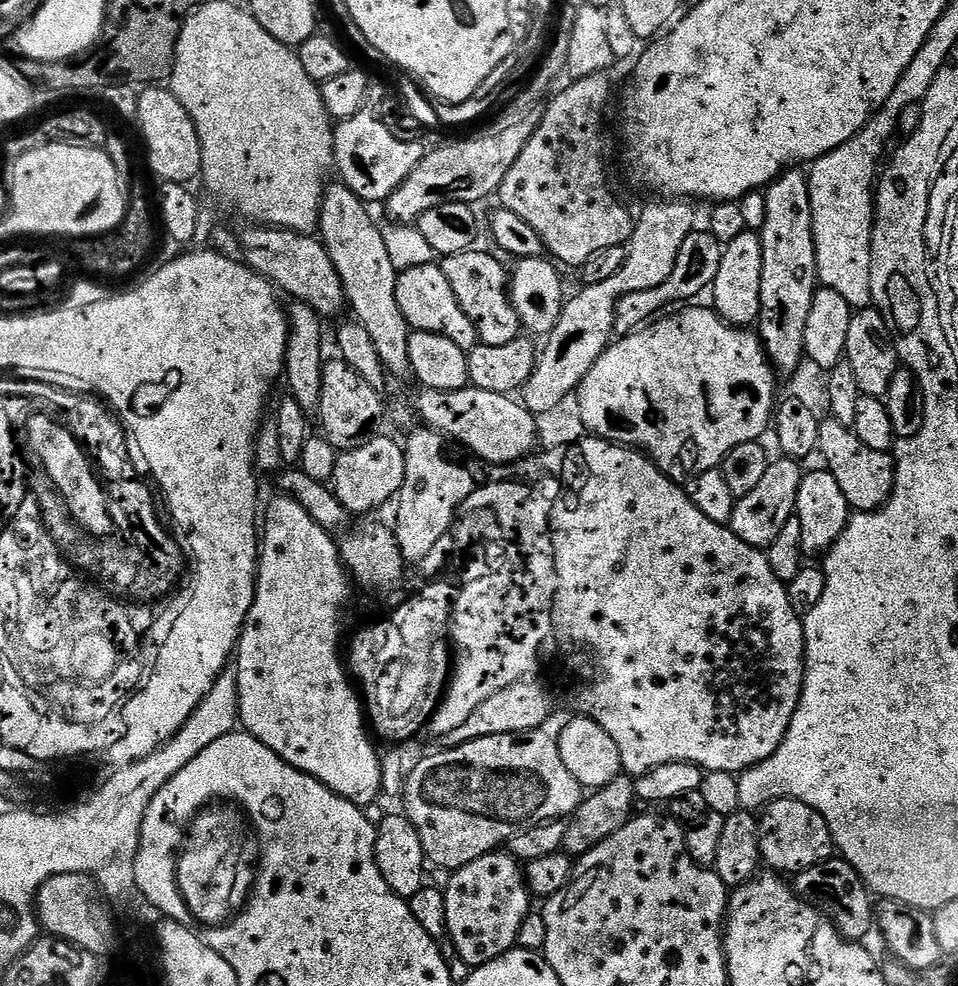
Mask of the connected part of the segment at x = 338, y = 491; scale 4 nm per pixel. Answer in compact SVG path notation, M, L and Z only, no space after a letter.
M375 435L357 448L347 449L335 462L330 486L345 510L351 515L376 512L384 503L395 499L405 481L405 456L401 443Z

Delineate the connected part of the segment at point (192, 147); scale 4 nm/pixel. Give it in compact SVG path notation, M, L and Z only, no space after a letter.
M148 86L137 95L138 114L135 123L140 124L144 135L144 148L148 151L148 164L157 176L157 181L165 184L193 183L192 179L201 175L202 146L198 142L198 130L186 114L182 102L167 87Z

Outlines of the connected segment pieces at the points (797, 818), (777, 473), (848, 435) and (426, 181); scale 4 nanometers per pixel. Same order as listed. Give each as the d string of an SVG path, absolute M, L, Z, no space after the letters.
M774 800L763 809L760 821L760 859L777 873L799 874L813 868L823 860L833 859L832 835L826 826L826 818L810 806L797 800Z
M787 458L779 459L773 459L769 463L762 482L758 482L756 489L750 490L750 494L739 497L734 506L730 525L732 533L742 538L742 542L746 542L751 548L761 550L769 548L774 538L778 538L782 526L786 526L786 522L796 511L796 499L802 477L801 465Z
M831 418L820 420L818 452L819 455L824 455L823 463L837 479L838 486L842 488L842 494L852 510L874 512L887 504L892 496L892 483L896 481L894 460L888 452L870 450L870 446L858 439L851 428L846 428Z
M533 110L520 121L506 128L499 127L498 132L489 136L472 136L469 140L456 140L453 144L444 144L441 148L425 151L424 156L414 166L412 173L390 194L386 201L388 220L412 226L419 221L426 210L443 204L466 204L476 206L479 200L487 196L495 197L502 186L502 178L510 171L510 166L518 162L518 154L530 142L534 130L540 125L541 113Z

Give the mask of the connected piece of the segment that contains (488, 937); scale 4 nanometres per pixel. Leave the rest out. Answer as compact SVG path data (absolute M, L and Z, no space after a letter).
M497 850L455 869L449 876L452 877L444 892L444 920L461 962L469 969L480 968L517 947L518 930L530 915L530 889L521 861L507 851Z

